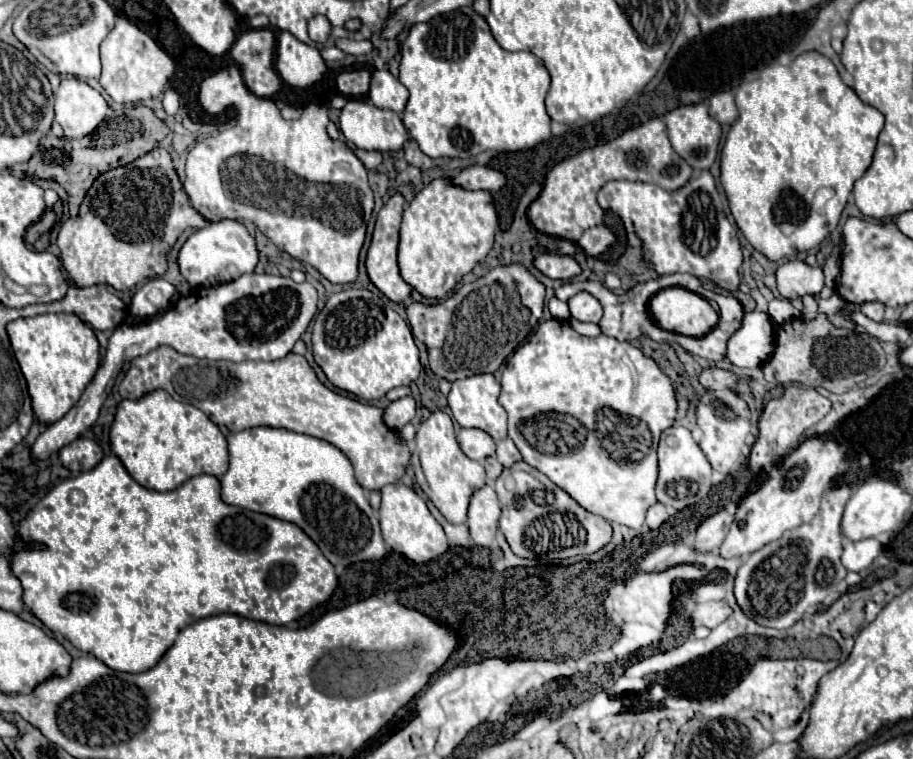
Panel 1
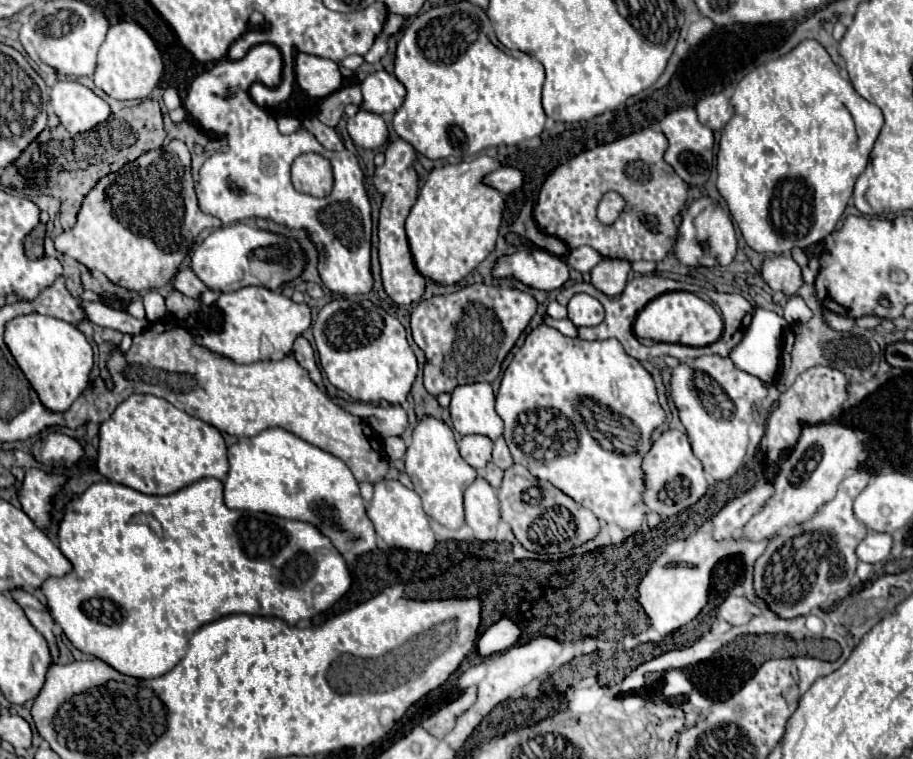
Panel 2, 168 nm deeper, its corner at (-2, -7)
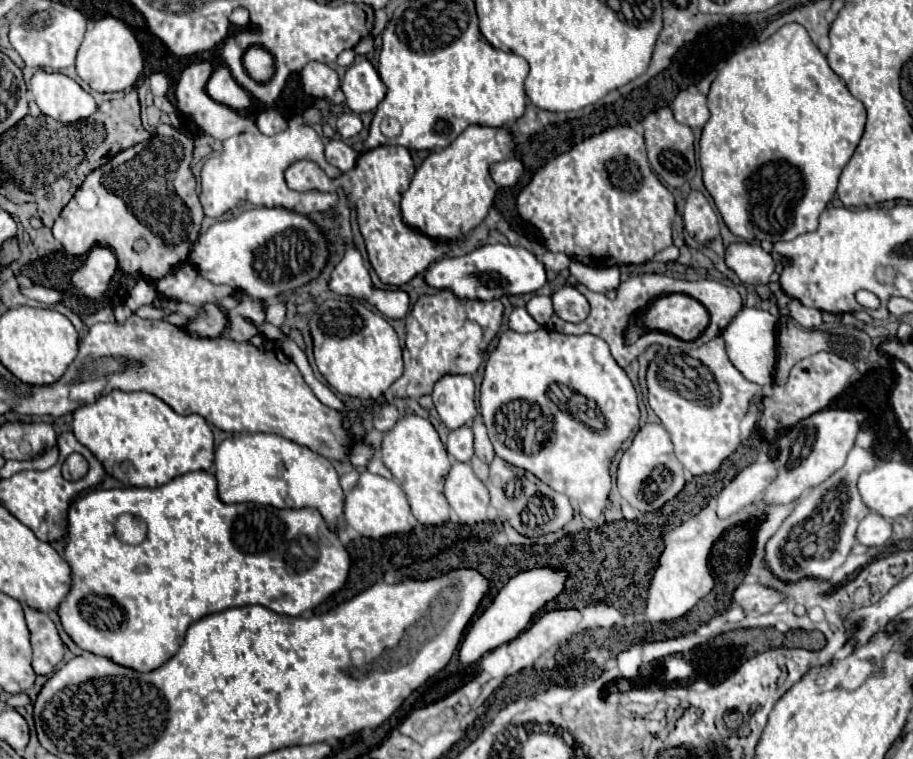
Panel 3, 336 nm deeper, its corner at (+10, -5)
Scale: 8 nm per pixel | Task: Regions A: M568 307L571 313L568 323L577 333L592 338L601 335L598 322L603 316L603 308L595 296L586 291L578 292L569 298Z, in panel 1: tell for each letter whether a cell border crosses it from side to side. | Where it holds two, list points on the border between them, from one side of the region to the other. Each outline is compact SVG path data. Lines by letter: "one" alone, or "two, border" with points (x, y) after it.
A: two, border (571, 318), (581, 322), (597, 323)

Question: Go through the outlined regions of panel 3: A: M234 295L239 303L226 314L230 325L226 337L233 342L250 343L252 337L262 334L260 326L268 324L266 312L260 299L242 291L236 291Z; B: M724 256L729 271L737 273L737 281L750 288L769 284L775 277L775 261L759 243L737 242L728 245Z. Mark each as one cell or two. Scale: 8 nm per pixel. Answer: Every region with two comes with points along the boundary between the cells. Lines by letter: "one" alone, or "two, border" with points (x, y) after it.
A: one
B: one

